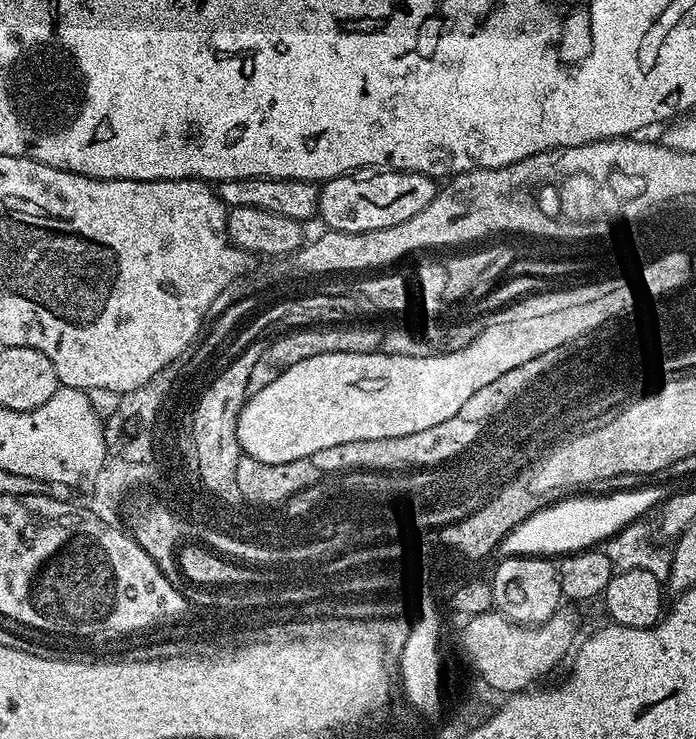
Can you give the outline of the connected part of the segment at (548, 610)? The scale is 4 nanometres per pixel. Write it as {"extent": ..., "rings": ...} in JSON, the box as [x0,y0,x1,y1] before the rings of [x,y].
{"extent":[490,556,561,626],"rings":[[[504,556],[490,575],[492,603],[514,624],[535,626],[561,611],[560,574],[557,565],[543,556]]]}

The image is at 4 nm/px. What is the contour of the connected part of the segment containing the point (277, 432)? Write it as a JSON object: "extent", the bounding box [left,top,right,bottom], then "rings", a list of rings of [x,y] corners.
{"extent":[237,293,632,464],"rings":[[[624,293],[608,294],[608,300],[600,304],[584,304],[584,308],[570,308],[556,312],[556,316],[540,316],[539,320],[516,320],[516,324],[502,324],[498,319],[489,322],[482,334],[463,346],[456,346],[453,352],[440,352],[437,356],[425,354],[420,357],[388,356],[379,350],[372,352],[335,352],[334,354],[314,354],[290,370],[286,370],[270,382],[270,386],[255,389],[247,399],[237,423],[237,438],[246,456],[258,462],[281,464],[295,460],[307,460],[320,450],[332,446],[341,446],[344,442],[362,442],[368,440],[398,439],[402,435],[416,434],[430,430],[432,426],[459,417],[465,411],[472,392],[480,385],[487,384],[493,376],[500,375],[516,364],[524,363],[536,352],[547,351],[556,347],[563,340],[579,335],[587,327],[593,327],[609,315],[621,310],[628,310],[632,305]]]}

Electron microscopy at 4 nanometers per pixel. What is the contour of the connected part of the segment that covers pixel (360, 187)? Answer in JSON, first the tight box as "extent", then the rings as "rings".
{"extent":[318,170,437,232],"rings":[[[380,170],[375,174],[336,176],[333,180],[323,181],[318,216],[324,219],[323,227],[334,232],[382,230],[414,218],[418,210],[426,210],[426,206],[430,206],[436,195],[437,181],[417,172]]]}

